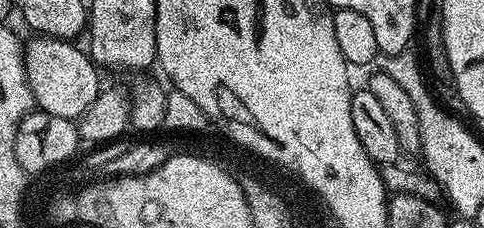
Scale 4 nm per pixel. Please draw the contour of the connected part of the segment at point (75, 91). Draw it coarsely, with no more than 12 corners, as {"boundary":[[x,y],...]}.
{"boundary":[[31,36],[22,58],[41,112],[77,119],[99,66],[61,37]]}

